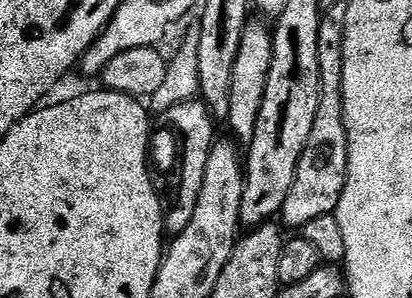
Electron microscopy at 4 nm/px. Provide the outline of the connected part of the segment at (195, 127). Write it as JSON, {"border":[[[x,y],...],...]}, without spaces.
{"border":[[[203,100],[186,101],[172,106],[166,113],[165,124],[179,137],[178,139],[178,174],[180,186],[176,189],[176,202],[166,209],[164,228],[175,235],[186,231],[186,223],[194,219],[194,207],[198,207],[198,195],[202,191],[202,178],[206,175],[209,153],[216,142],[214,135],[215,118]]]}

